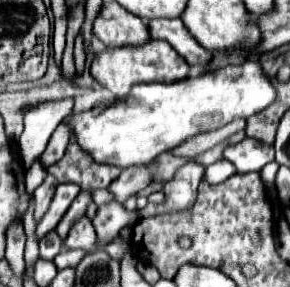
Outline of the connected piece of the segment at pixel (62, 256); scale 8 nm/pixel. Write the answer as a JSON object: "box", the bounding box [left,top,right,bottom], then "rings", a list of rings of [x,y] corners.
{"box":[54,250,80,270],"rings":[[[64,250],[54,258],[54,264],[58,270],[64,270],[64,268],[74,268],[74,264],[78,264],[78,260],[80,258],[74,258],[74,250]]]}

